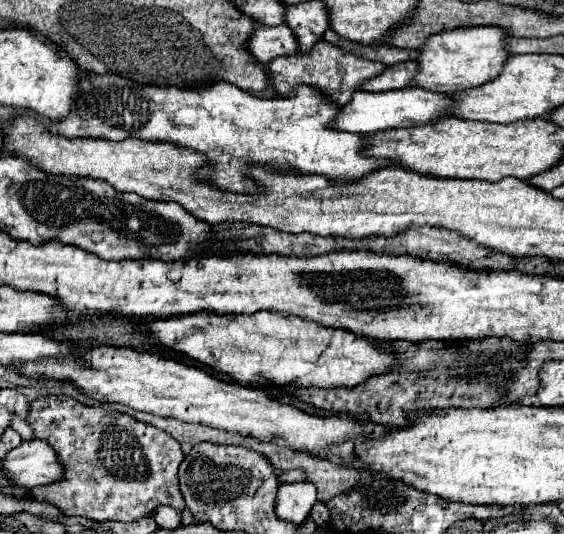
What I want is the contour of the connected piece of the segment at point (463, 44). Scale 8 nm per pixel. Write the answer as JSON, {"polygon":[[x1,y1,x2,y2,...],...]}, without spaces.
{"polygon":[[460,27,454,31,442,31,432,35,420,49,420,75,414,77,412,87,424,87,428,91,440,93,460,93,470,87,480,87,492,81,504,69,506,59,512,55,508,51,510,35,496,31,496,27]]}

